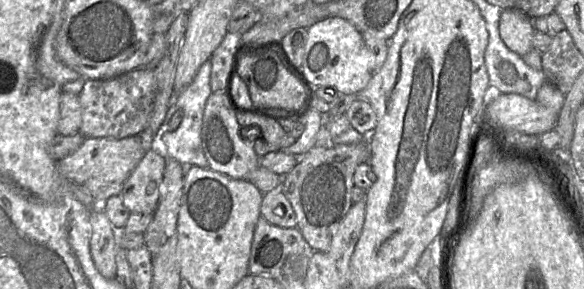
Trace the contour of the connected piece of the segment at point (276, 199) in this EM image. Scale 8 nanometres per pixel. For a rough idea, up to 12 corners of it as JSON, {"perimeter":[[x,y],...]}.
{"perimeter":[[280,188],[263,194],[260,214],[269,223],[297,227]]}

